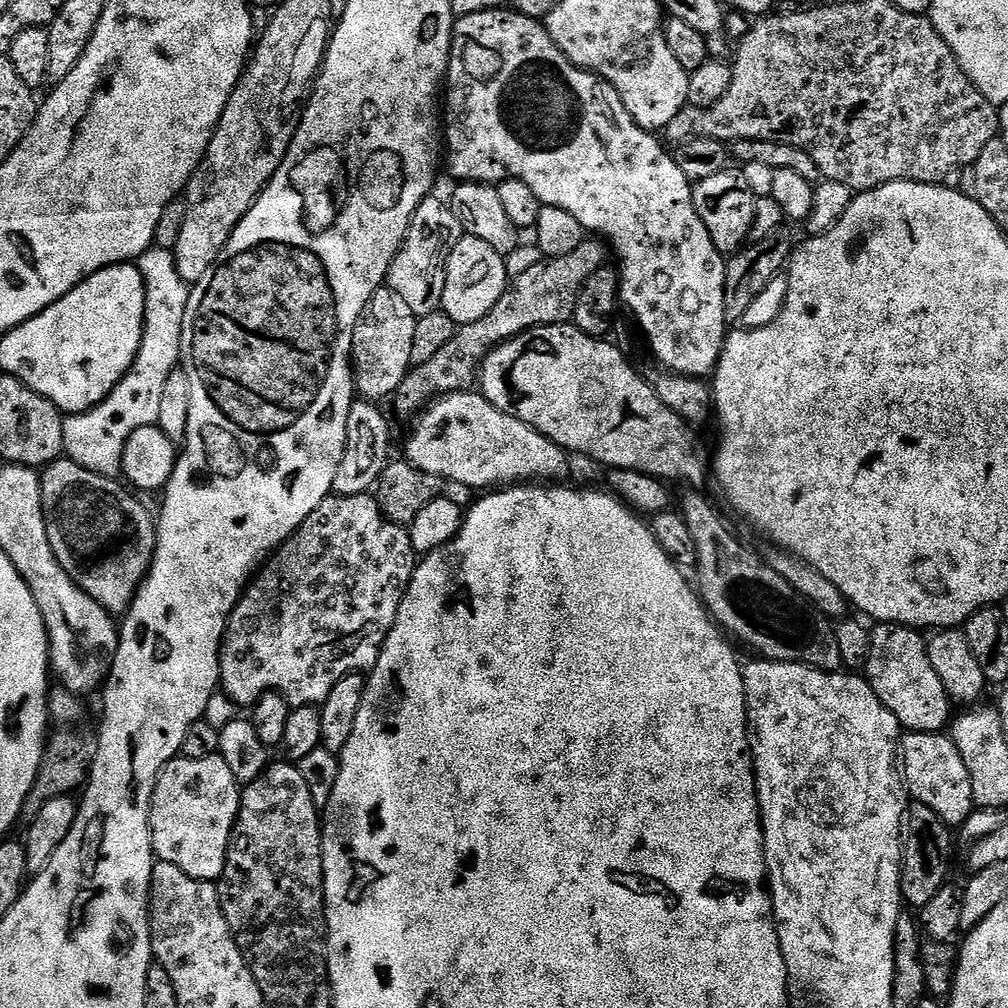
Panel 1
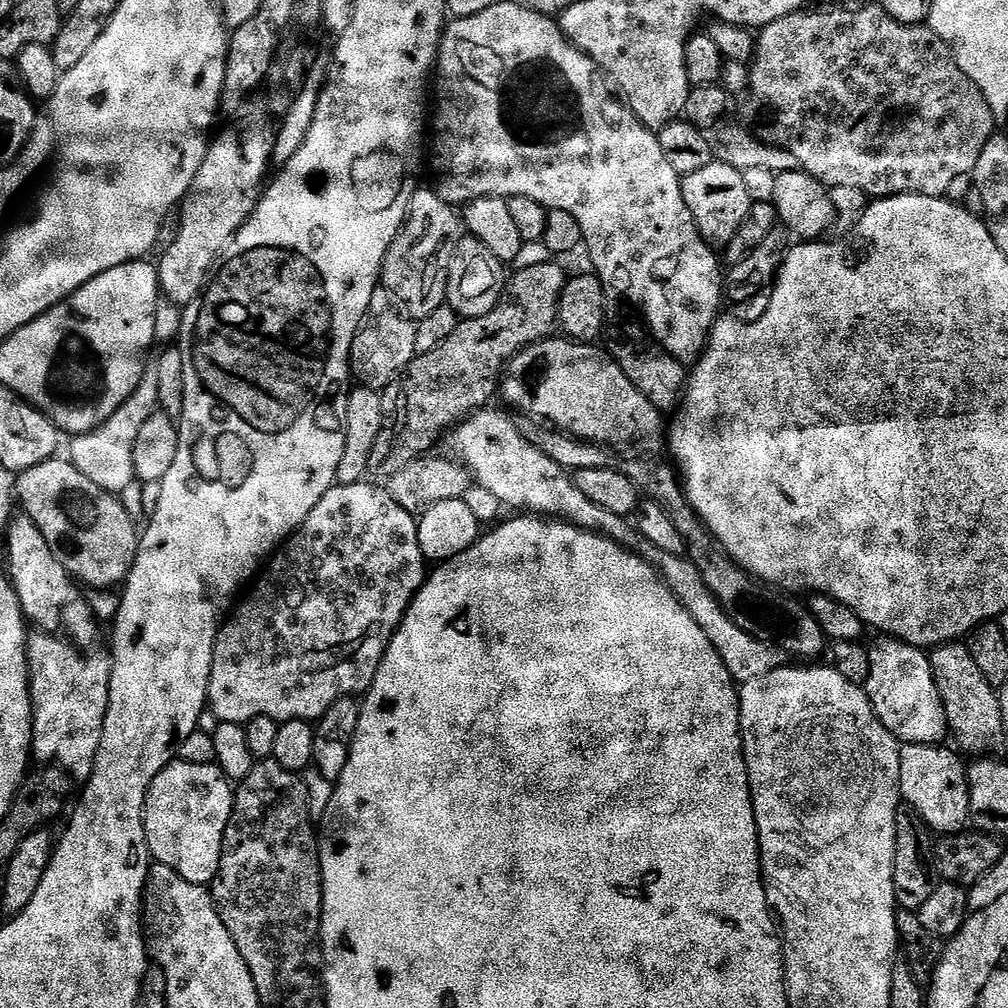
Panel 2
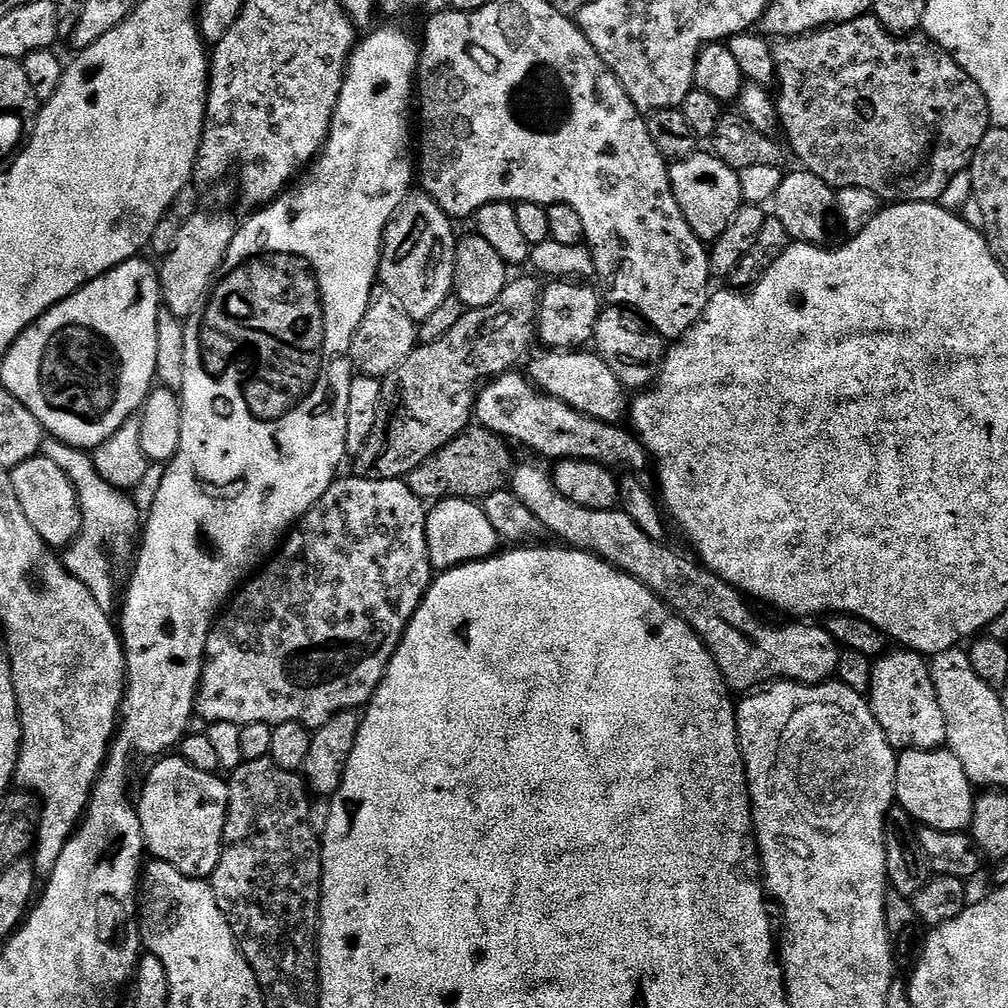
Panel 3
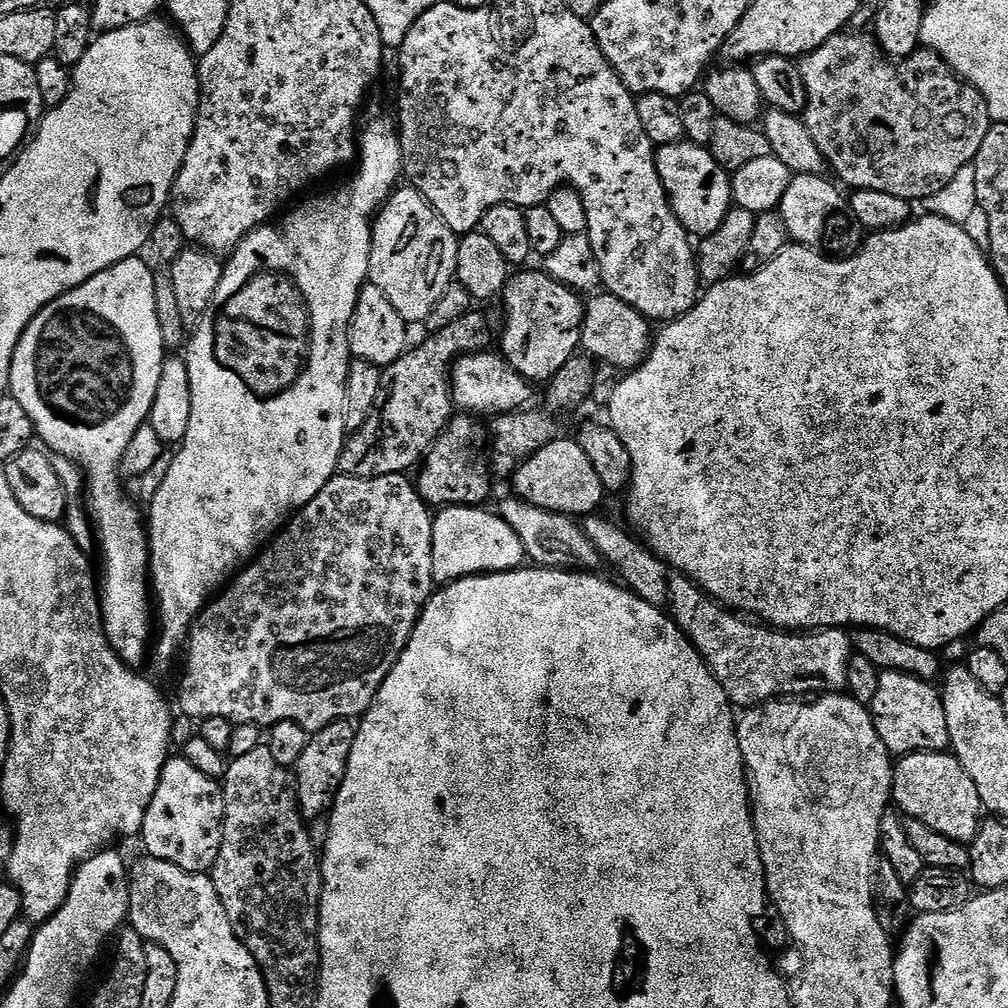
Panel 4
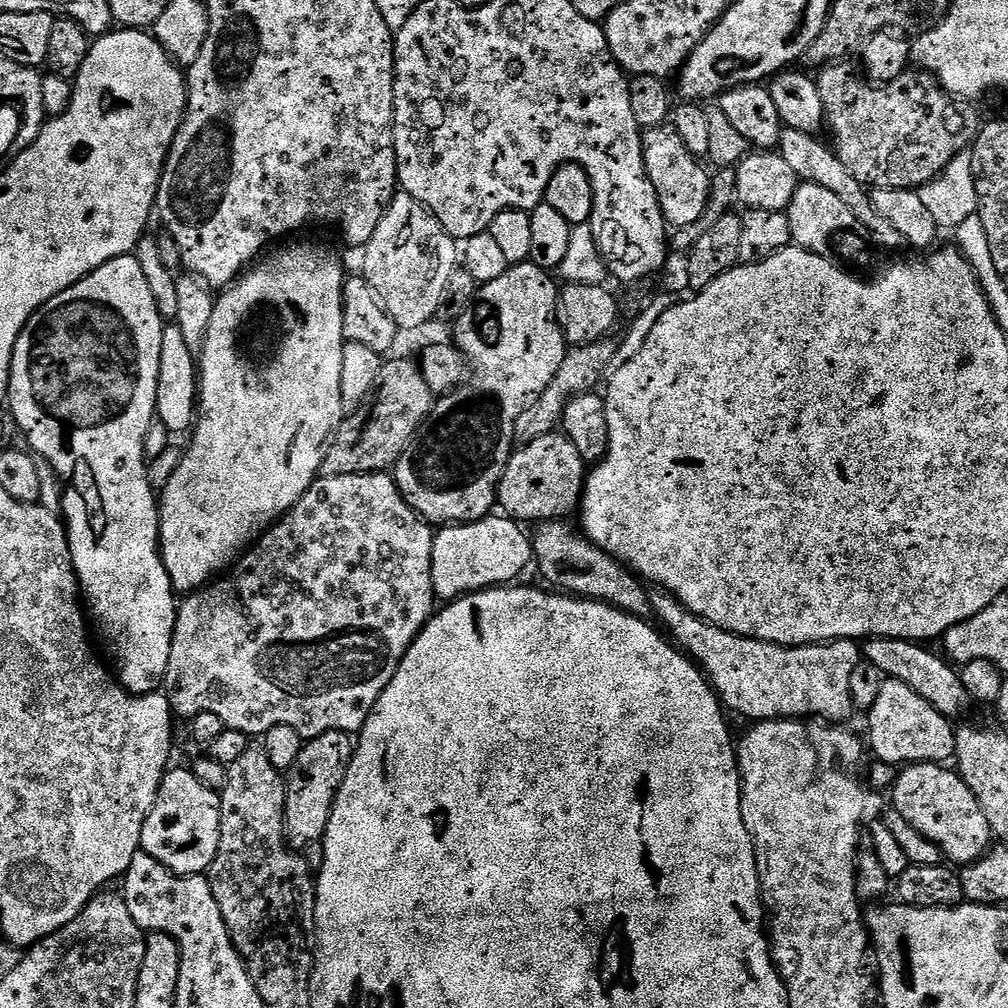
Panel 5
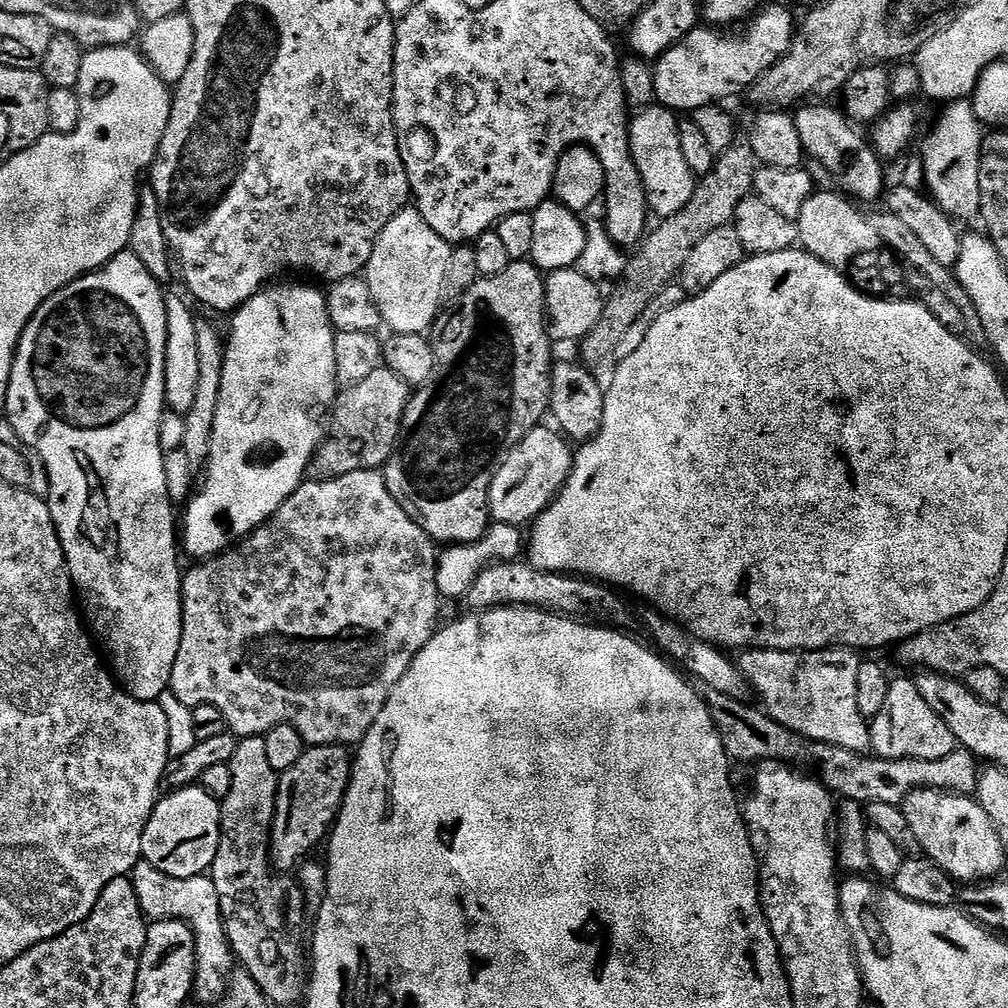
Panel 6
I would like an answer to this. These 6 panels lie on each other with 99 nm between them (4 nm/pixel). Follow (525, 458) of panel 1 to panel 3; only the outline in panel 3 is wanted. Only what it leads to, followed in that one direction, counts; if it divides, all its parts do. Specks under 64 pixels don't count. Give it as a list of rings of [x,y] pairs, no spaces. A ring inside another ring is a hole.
[[[517,463],[512,469],[510,490],[518,498],[522,498],[526,510],[530,510],[530,514],[534,514],[534,518],[538,518],[549,533],[553,532],[557,536],[553,536],[557,541],[563,542],[567,547],[582,548],[585,552],[600,556],[607,564],[612,564],[618,570],[642,582],[642,586],[649,588],[663,604],[677,612],[699,634],[700,641],[710,650],[722,678],[733,693],[748,694],[775,680],[793,680],[796,684],[823,684],[836,676],[841,649],[827,627],[820,625],[819,628],[816,625],[819,623],[816,622],[788,622],[792,624],[786,625],[785,628],[763,624],[748,609],[749,601],[739,590],[720,580],[691,555],[683,556],[682,553],[668,548],[667,543],[654,542],[654,538],[648,537],[643,530],[638,530],[638,526],[634,526],[633,520],[623,510],[616,508],[590,510],[578,506],[578,502],[570,502],[570,498],[556,491],[556,483],[553,482],[551,475],[547,471],[544,473],[536,464]]]

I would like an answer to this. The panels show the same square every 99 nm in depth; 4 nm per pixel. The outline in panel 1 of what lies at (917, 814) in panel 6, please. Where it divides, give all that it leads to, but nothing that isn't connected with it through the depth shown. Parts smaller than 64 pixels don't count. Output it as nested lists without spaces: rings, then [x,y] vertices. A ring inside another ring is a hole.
[[[905,731],[898,741],[898,764],[915,803],[934,810],[943,824],[961,826],[967,822],[974,811],[970,770],[966,770],[966,762],[962,762],[962,754],[958,754],[951,738],[938,732]]]

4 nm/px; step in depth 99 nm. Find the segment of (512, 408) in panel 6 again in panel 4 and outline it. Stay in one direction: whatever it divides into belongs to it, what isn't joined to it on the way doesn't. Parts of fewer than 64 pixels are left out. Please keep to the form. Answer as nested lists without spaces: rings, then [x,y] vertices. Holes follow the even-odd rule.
[[[520,270],[520,272],[509,279],[508,285],[503,290],[502,301],[504,300],[504,333],[499,333],[498,344],[500,340],[499,351],[502,353],[505,360],[507,360],[508,365],[513,368],[513,370],[520,376],[525,376],[530,382],[537,382],[536,380],[541,380],[541,382],[547,382],[551,380],[554,374],[558,374],[558,370],[562,370],[562,366],[566,366],[566,362],[570,362],[572,356],[577,355],[578,349],[580,348],[580,327],[584,321],[584,305],[585,301],[581,299],[579,295],[571,288],[568,288],[564,284],[560,284],[559,281],[552,279],[551,276],[544,270],[539,270],[539,272],[524,272],[528,270]],[[456,414],[448,421],[444,432],[436,443],[428,451],[428,455],[422,461],[422,467],[419,469],[420,477],[415,477],[414,483],[416,491],[424,500],[425,504],[433,509],[439,510],[448,507],[462,507],[464,505],[480,506],[485,502],[484,499],[492,492],[492,480],[494,481],[494,472],[490,467],[490,432],[483,428],[481,421],[472,414]]]

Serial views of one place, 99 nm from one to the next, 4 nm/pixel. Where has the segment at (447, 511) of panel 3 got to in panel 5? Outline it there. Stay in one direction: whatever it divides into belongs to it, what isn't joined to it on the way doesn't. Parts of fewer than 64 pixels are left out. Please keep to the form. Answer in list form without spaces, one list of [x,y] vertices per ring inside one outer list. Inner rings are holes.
[[[500,514],[490,515],[478,523],[464,527],[461,525],[441,527],[433,537],[431,552],[431,578],[437,599],[451,602],[471,592],[513,583],[515,581],[513,579],[534,560],[531,537],[521,528],[523,527],[517,521]],[[462,532],[468,562],[462,562]]]

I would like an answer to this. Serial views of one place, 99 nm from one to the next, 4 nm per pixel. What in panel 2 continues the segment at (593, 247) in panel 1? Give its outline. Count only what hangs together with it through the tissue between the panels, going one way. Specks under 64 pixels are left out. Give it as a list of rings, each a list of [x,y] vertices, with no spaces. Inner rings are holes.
[[[549,262],[544,265],[531,266],[520,271],[513,271],[510,279],[504,285],[504,293],[500,296],[500,301],[494,306],[494,310],[490,310],[490,314],[482,314],[478,318],[470,318],[469,320],[461,319],[460,325],[454,330],[454,334],[450,334],[450,338],[446,342],[442,342],[442,346],[438,346],[429,352],[421,352],[406,366],[406,370],[391,386],[383,389],[380,401],[382,402],[382,430],[378,430],[378,442],[374,442],[374,450],[370,450],[370,466],[369,473],[390,478],[394,474],[398,474],[398,470],[403,470],[406,466],[410,466],[410,462],[419,460],[422,456],[427,456],[433,451],[432,448],[436,443],[441,443],[442,437],[449,430],[456,427],[460,421],[467,418],[474,412],[479,412],[481,408],[489,403],[488,400],[492,395],[497,395],[498,389],[502,384],[502,373],[507,368],[509,362],[519,354],[524,348],[529,348],[531,344],[536,344],[539,340],[549,339],[557,331],[558,321],[560,318],[560,295],[564,293],[564,285],[570,279],[569,273],[564,273],[564,268],[556,262]]]

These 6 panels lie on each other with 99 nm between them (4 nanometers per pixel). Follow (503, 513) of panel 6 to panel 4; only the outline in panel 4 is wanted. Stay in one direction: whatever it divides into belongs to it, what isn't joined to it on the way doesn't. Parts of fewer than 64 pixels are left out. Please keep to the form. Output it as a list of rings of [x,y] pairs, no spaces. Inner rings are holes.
[[[557,438],[542,446],[542,450],[538,450],[516,469],[516,475],[511,477],[510,484],[516,487],[513,488],[515,495],[526,503],[573,518],[587,518],[599,513],[600,503],[606,499],[602,478],[598,478],[590,458],[586,458],[586,450],[582,450],[575,439]]]

